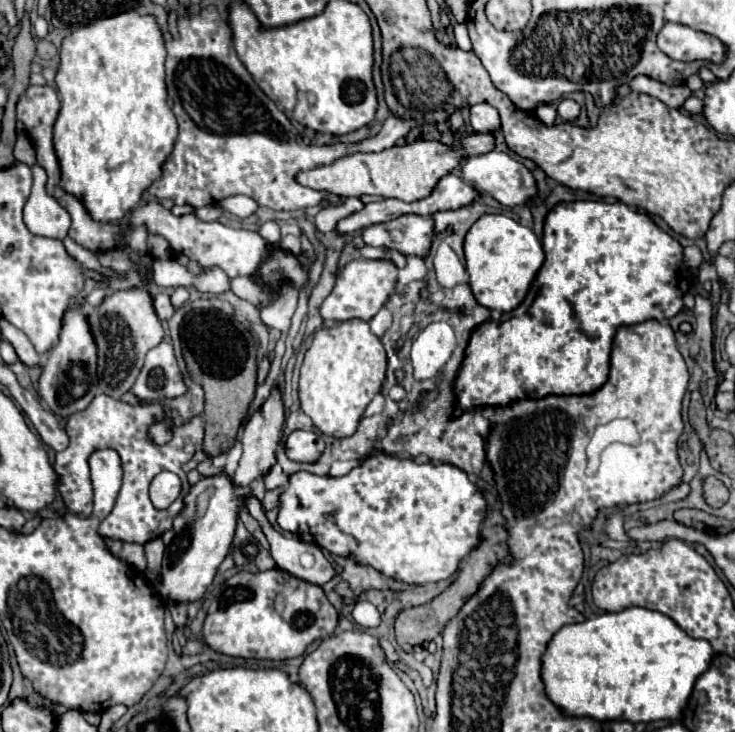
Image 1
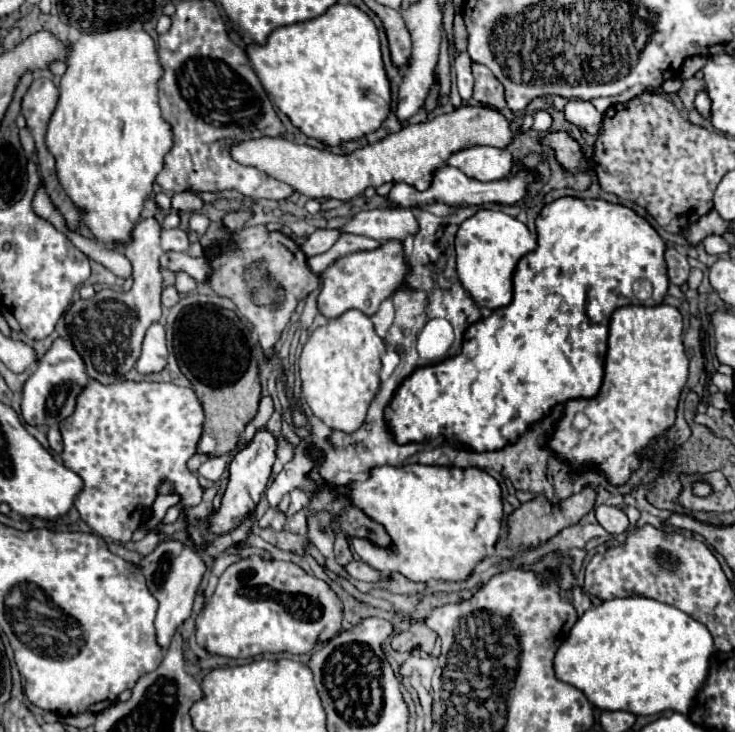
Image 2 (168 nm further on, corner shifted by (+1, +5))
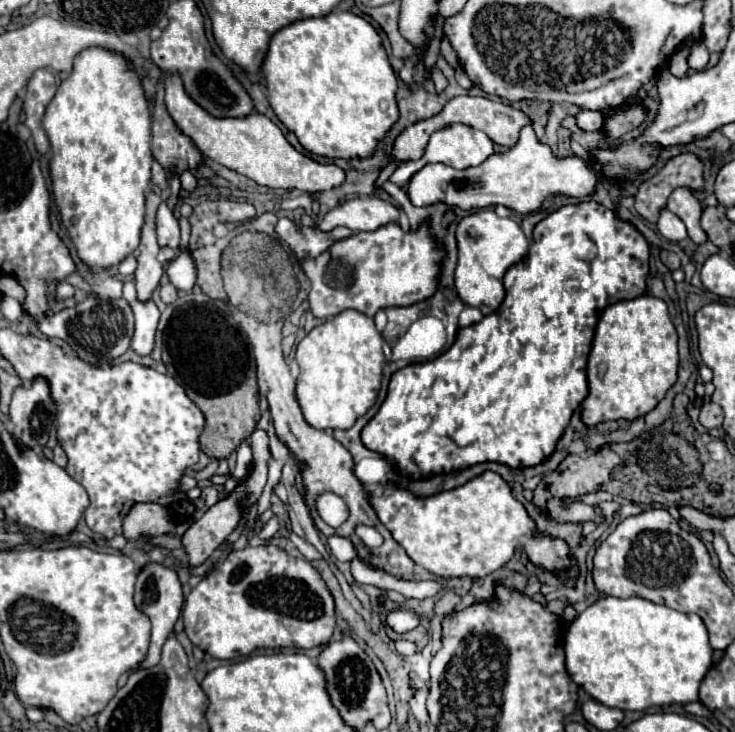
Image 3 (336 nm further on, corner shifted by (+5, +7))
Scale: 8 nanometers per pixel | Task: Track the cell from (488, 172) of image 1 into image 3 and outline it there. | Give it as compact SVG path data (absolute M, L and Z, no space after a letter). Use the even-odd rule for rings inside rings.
M451 124L447 128L441 128L437 132L431 134L429 138L429 144L425 148L425 154L419 158L419 160L413 160L413 162L405 162L401 164L393 176L389 178L391 182L399 184L399 186L405 186L409 182L409 178L419 172L425 164L431 164L431 162L443 162L447 166L453 166L457 170L463 170L463 168L469 168L469 166L479 166L483 160L487 160L487 156L491 156L495 150L493 150L493 142L481 132L481 130L475 130L467 124Z

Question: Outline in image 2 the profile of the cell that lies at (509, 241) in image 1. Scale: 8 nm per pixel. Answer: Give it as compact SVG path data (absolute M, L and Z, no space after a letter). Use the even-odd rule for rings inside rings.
M477 210L477 214L467 218L457 232L455 250L459 280L477 306L491 310L503 308L513 300L513 272L517 262L535 248L537 240L517 218L507 216L499 210Z

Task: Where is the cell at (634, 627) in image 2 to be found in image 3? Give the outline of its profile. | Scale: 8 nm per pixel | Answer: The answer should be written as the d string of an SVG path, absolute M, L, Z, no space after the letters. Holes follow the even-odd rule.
M603 596L581 612L565 636L567 672L591 698L619 710L697 702L697 690L711 668L713 648L697 614L677 612L639 596Z

